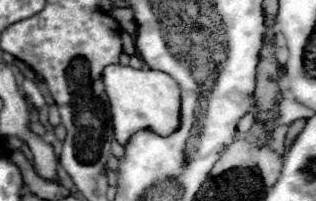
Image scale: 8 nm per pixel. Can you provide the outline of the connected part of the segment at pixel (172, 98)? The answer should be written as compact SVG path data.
M109 65L103 71L103 83L111 103L115 139L121 145L127 145L129 137L139 131L151 131L155 135L169 137L169 133L175 133L177 125L181 125L181 87L167 73Z

